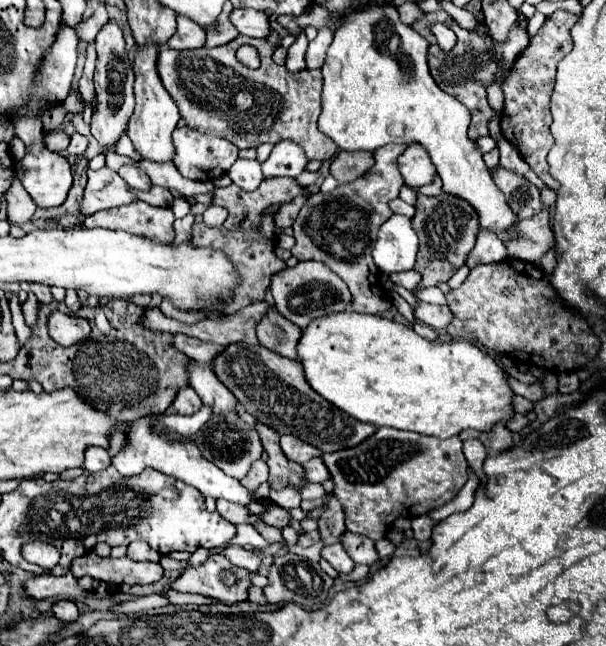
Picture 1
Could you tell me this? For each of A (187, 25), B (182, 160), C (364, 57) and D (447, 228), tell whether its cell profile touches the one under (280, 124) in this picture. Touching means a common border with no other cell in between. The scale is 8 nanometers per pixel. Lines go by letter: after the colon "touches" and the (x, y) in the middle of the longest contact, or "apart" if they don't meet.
A: touches (183, 49)
B: touches (212, 135)
C: touches (321, 111)
D: apart

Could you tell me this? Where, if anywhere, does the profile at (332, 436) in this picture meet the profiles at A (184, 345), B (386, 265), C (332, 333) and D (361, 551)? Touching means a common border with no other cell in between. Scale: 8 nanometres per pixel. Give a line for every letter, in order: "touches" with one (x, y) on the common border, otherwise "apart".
A: touches (218, 354)
B: apart
C: touches (330, 402)
D: apart

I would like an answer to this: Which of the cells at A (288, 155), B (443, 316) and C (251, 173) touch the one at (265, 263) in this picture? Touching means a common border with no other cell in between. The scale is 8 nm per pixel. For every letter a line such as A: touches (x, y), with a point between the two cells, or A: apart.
A: touches (280, 176)
B: apart
C: touches (245, 189)

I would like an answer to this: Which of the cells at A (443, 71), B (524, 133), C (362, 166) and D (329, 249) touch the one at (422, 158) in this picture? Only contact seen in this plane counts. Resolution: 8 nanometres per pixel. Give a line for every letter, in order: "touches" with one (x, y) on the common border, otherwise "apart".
A: apart
B: apart
C: apart
D: touches (397, 165)

